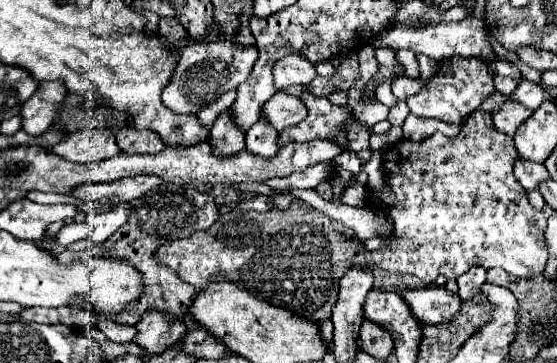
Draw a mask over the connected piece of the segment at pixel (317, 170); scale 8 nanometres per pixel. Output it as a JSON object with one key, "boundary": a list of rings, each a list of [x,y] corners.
{"boundary":[[[317,163],[301,173],[291,173],[283,179],[271,179],[271,181],[265,181],[269,187],[273,189],[315,189],[319,183],[327,181],[327,169],[329,169],[331,163]]]}

